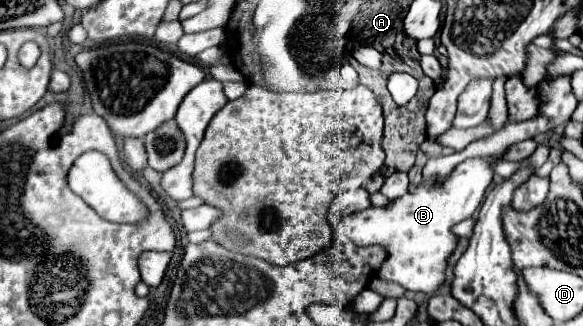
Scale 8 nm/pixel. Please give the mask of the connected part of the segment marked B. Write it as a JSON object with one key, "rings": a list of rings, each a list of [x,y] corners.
{"rings":[[[505,152],[495,156],[469,158],[461,162],[453,170],[453,174],[449,174],[443,186],[423,188],[421,184],[417,192],[401,196],[385,208],[371,206],[367,210],[347,216],[345,234],[349,234],[349,238],[357,246],[369,246],[369,244],[385,246],[387,260],[379,270],[379,278],[397,282],[413,292],[435,292],[437,286],[445,280],[447,258],[455,250],[457,242],[457,236],[451,232],[451,226],[455,226],[465,218],[471,218],[475,210],[479,210],[485,198],[485,190],[493,182],[493,164],[503,160],[503,154]]]}

